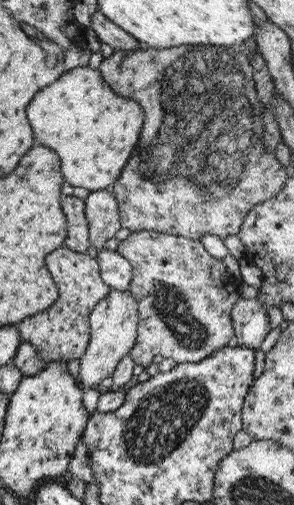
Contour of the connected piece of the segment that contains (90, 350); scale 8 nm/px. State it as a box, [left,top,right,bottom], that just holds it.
[78,291,139,387]

